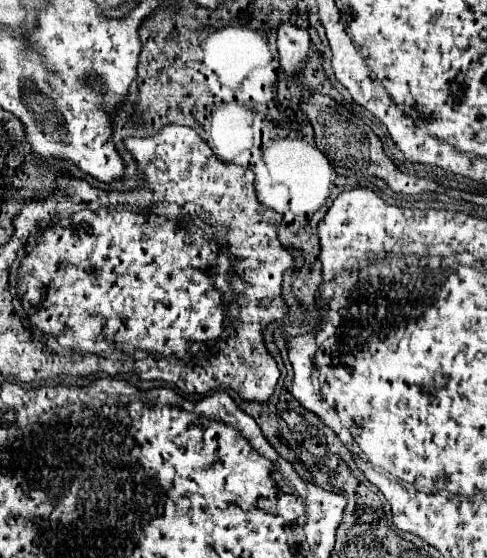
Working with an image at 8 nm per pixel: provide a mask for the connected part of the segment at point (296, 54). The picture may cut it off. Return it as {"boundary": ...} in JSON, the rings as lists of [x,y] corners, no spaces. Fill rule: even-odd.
{"boundary":[[[281,23],[277,29],[277,49],[285,73],[301,73],[305,57],[309,53],[309,33],[293,23]]]}

